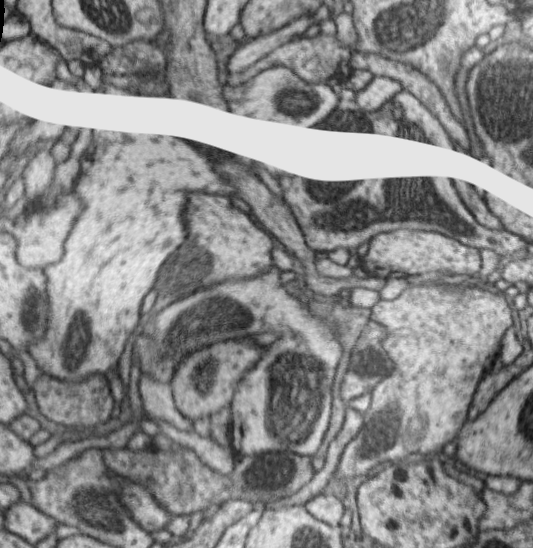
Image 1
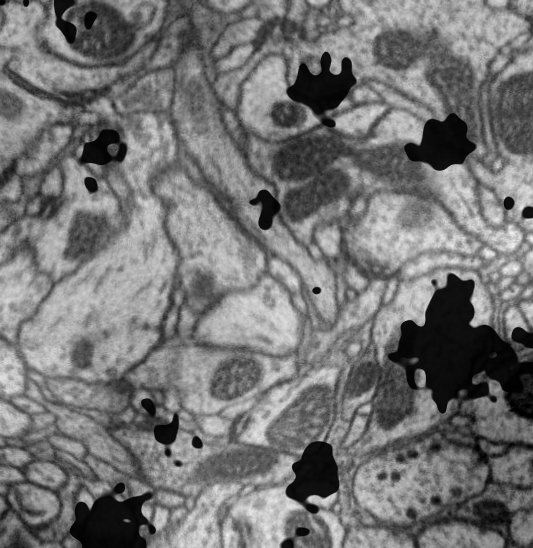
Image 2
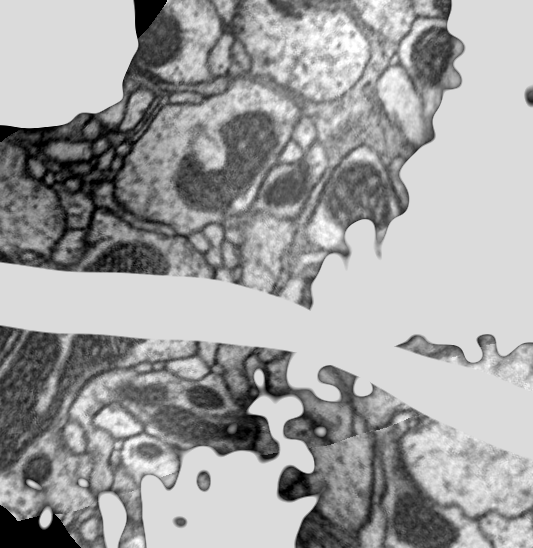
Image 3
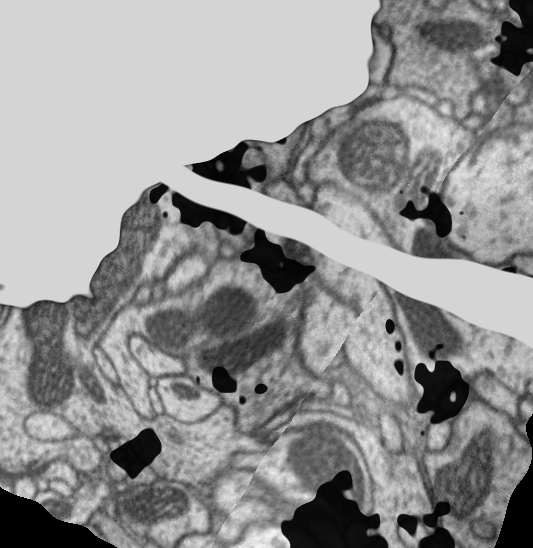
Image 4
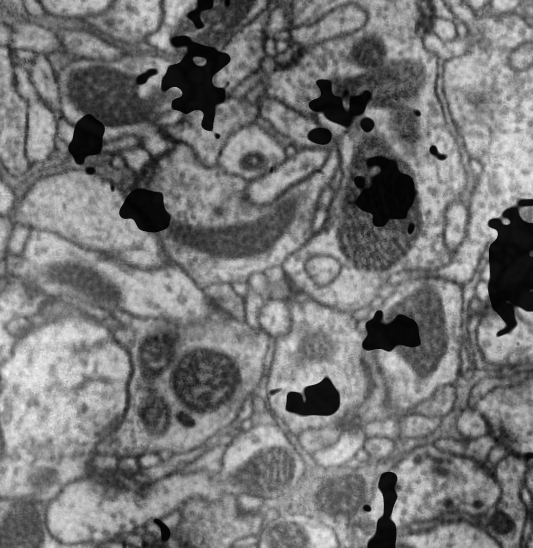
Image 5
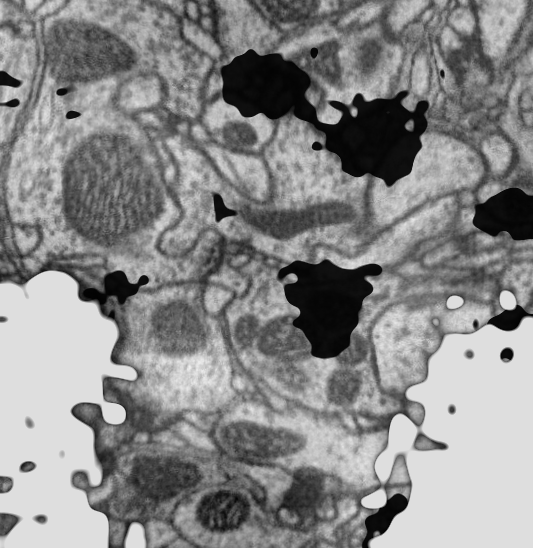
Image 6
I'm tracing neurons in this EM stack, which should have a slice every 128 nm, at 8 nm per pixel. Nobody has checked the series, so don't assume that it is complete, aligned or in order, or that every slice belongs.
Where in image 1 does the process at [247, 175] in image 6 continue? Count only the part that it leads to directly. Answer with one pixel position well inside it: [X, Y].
[382, 89]

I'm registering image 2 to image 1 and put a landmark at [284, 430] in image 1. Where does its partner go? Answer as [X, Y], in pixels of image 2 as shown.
[292, 430]

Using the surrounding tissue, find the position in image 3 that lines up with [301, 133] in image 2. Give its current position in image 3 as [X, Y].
[149, 435]

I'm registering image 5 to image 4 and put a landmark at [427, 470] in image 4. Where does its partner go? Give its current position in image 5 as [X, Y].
[2, 160]

